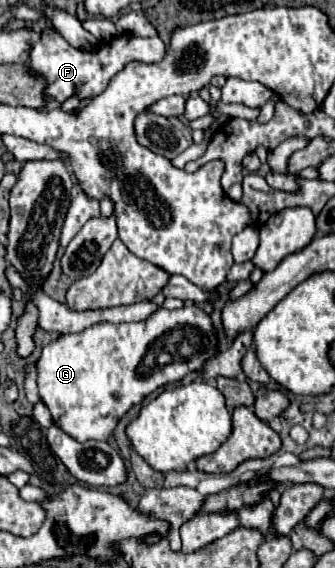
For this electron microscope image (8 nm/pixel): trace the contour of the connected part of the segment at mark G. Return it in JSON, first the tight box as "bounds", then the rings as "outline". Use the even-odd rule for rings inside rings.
{"bounds":[36,306,218,442],"outline":[[[184,306],[180,310],[160,308],[142,322],[98,322],[78,334],[62,334],[44,346],[36,364],[38,392],[48,406],[54,424],[78,442],[106,440],[116,428],[118,420],[138,402],[142,402],[156,388],[178,382],[190,372],[200,372],[204,364],[218,354],[218,334],[212,318],[198,306]]]}

